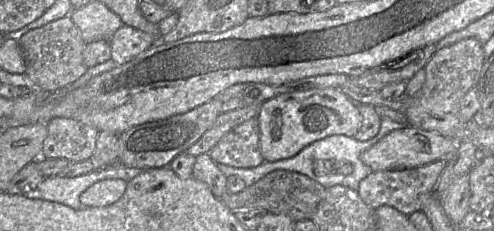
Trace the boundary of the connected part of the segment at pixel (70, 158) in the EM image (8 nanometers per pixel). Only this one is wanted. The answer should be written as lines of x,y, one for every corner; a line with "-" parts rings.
54,118
47,123
47,136
40,157
66,159
70,163
89,160
99,131
71,118

